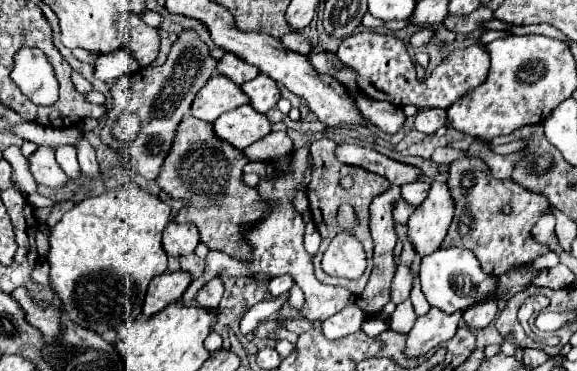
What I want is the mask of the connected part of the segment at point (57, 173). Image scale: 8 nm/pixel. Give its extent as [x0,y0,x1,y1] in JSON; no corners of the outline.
[31,148,67,188]

